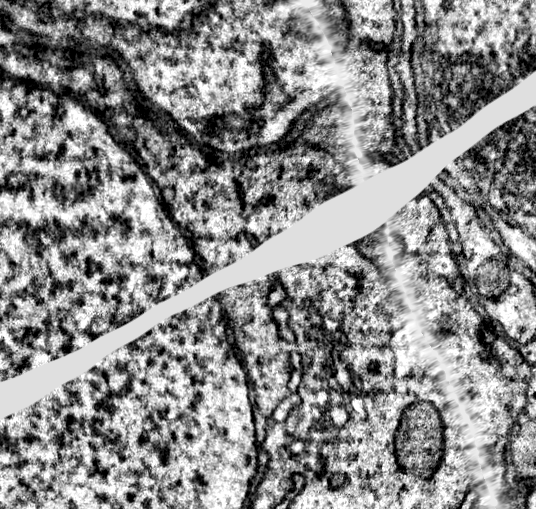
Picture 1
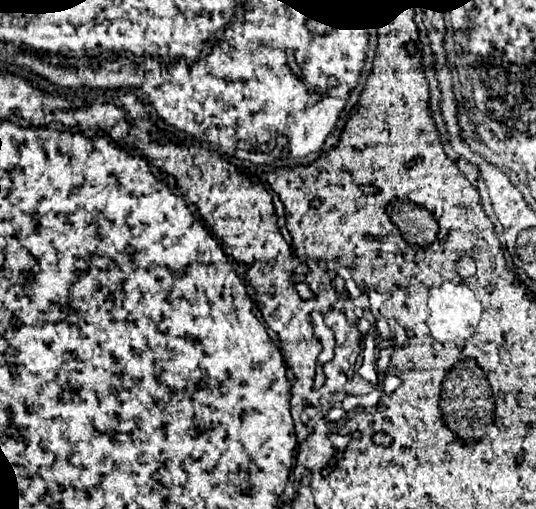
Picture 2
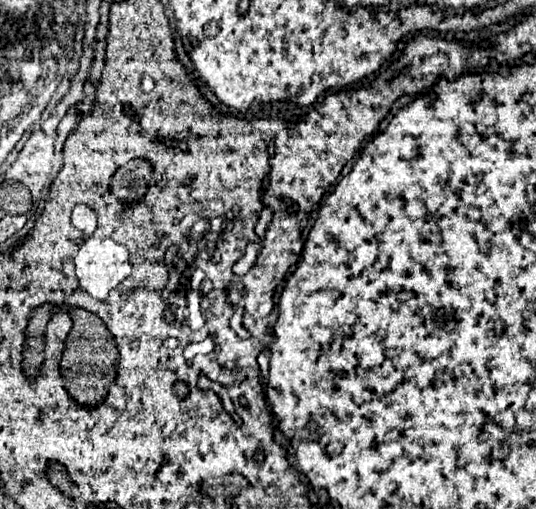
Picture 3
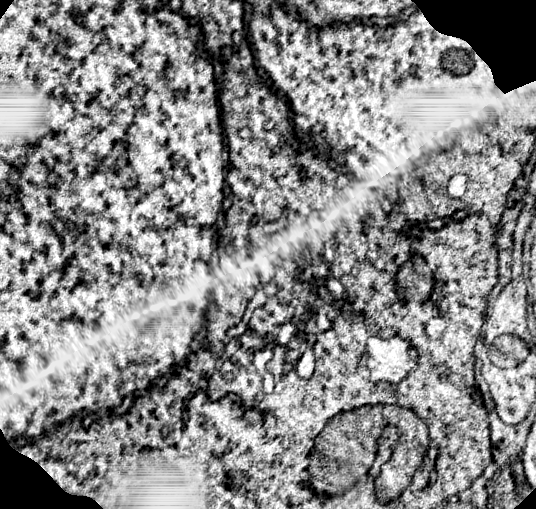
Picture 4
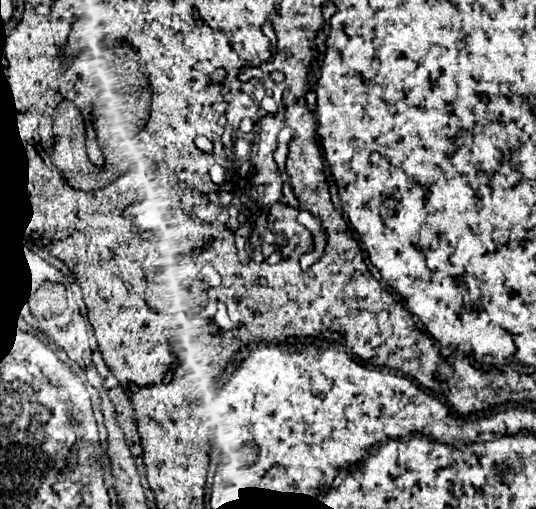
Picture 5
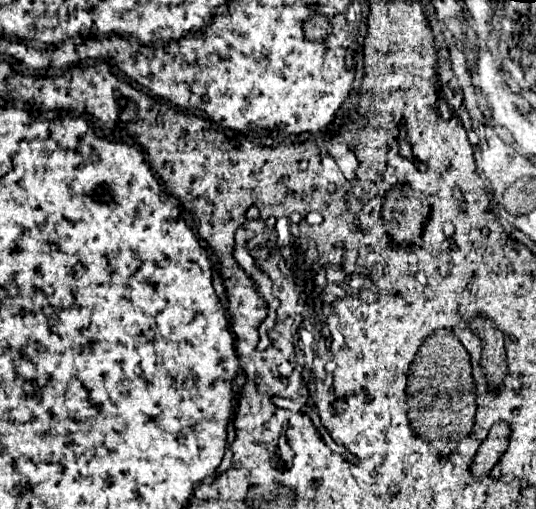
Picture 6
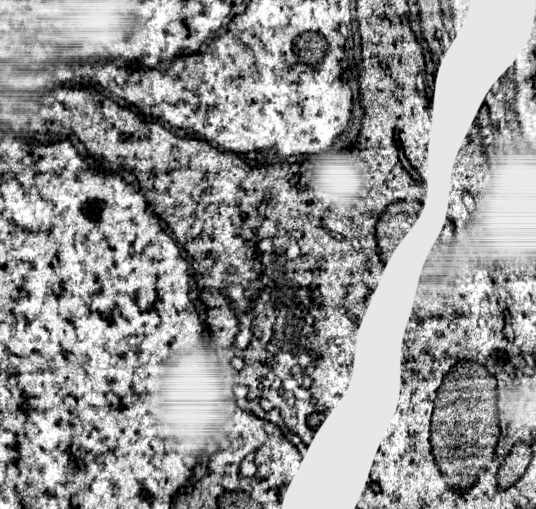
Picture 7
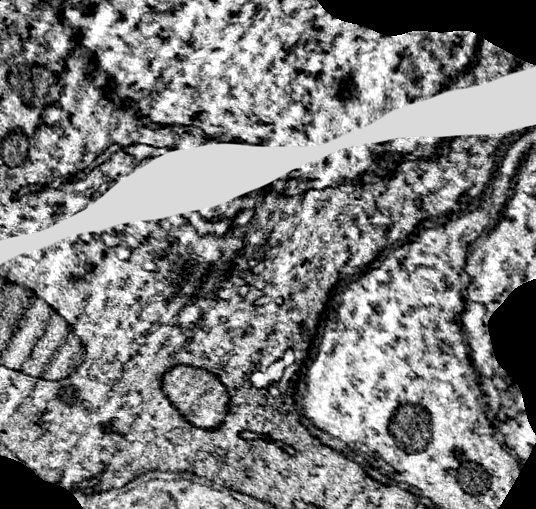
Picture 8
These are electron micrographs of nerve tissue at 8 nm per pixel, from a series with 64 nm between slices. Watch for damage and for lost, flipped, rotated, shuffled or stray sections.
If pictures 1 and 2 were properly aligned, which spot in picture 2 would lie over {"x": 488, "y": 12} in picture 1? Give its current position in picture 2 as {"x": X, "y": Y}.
{"x": 508, "y": 4}

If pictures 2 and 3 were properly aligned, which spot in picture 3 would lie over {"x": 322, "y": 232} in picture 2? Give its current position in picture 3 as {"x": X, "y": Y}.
{"x": 226, "y": 180}

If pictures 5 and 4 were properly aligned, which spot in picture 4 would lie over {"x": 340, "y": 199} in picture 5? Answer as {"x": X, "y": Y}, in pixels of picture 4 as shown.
{"x": 208, "y": 252}

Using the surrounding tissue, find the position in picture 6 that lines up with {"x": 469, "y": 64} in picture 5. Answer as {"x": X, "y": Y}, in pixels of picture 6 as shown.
{"x": 89, "y": 410}

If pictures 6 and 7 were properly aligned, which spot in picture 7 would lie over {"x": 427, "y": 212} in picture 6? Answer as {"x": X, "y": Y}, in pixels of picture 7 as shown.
{"x": 445, "y": 236}

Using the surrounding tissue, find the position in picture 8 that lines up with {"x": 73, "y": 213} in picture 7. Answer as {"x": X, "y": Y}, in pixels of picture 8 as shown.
{"x": 373, "y": 96}

